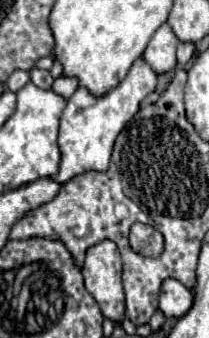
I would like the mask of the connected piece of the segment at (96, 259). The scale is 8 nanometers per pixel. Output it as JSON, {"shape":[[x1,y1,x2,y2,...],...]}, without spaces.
{"shape":[[102,241,88,249,82,267,86,291,96,299,106,319,124,321,124,289,122,289,122,259,112,241]]}

